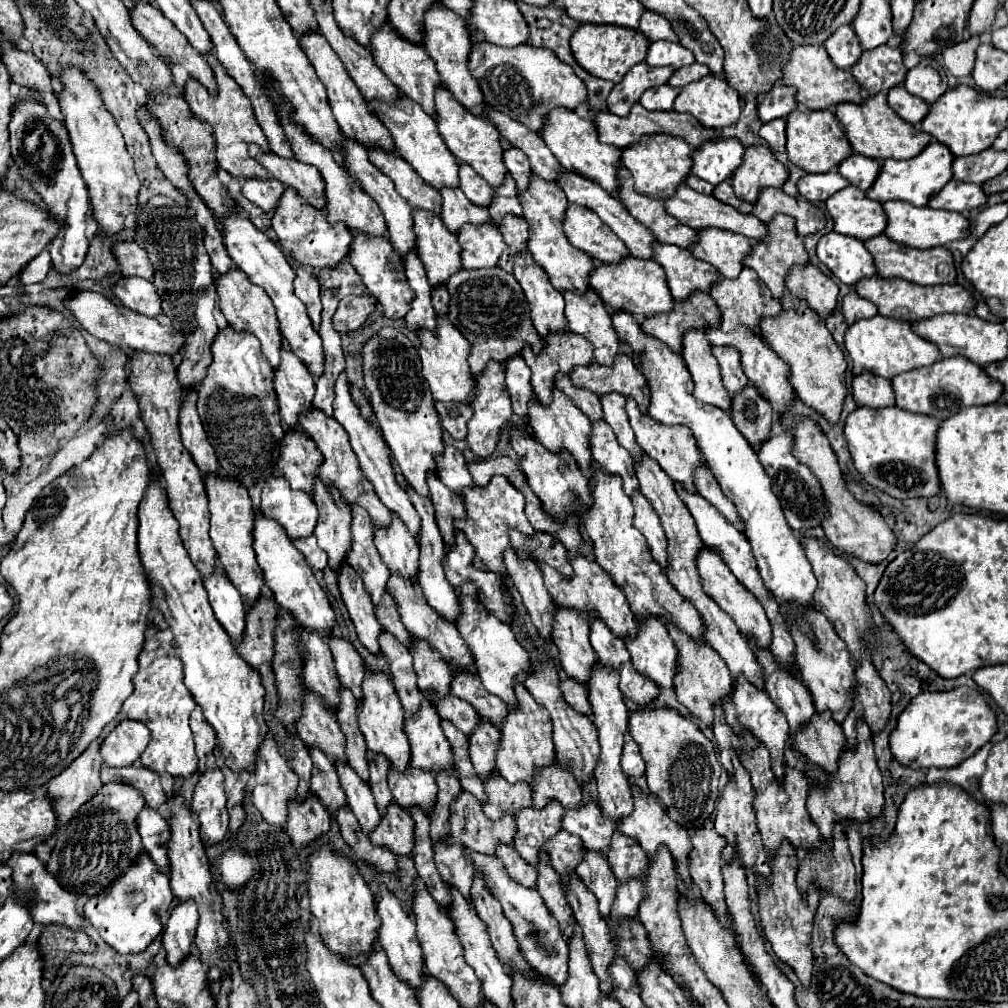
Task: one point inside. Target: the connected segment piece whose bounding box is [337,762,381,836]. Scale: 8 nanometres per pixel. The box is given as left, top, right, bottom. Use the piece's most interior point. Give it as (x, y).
(359, 798)

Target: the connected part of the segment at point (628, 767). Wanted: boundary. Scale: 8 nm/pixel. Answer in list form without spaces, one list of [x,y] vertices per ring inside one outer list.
[[[629,732],[625,734],[625,748],[623,748],[621,766],[629,778],[639,778],[645,774],[645,760],[641,756],[641,748],[633,740],[633,736],[629,736]]]

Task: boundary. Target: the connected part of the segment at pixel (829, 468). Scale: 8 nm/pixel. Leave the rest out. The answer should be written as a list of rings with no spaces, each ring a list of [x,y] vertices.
[[[801,420],[795,428],[795,448],[793,454],[811,468],[811,472],[821,480],[823,486],[823,494],[829,502],[829,518],[823,522],[823,532],[827,536],[827,540],[841,552],[849,554],[849,556],[857,556],[859,560],[865,560],[869,564],[879,564],[883,562],[889,552],[895,548],[897,544],[897,536],[889,530],[889,526],[885,524],[885,520],[881,518],[879,512],[875,512],[873,508],[863,506],[861,502],[857,502],[853,498],[853,494],[845,488],[845,480],[841,474],[841,468],[837,464],[837,458],[829,446],[829,440],[825,438],[825,434],[821,432],[821,428],[813,422],[813,420]]]

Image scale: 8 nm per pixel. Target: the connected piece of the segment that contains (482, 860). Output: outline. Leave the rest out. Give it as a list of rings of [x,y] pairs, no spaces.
[[[465,848],[465,854],[469,856],[469,860],[473,860],[475,876],[483,876],[485,886],[489,888],[489,892],[493,892],[493,896],[501,902],[505,918],[513,924],[513,934],[515,934],[515,938],[519,942],[519,948],[521,948],[525,960],[541,976],[549,978],[557,986],[563,986],[565,980],[567,980],[569,946],[567,946],[567,942],[565,942],[565,938],[561,934],[561,928],[559,928],[555,916],[545,908],[545,902],[541,900],[541,894],[537,890],[533,890],[533,888],[525,888],[525,886],[517,884],[507,874],[505,866],[501,866],[501,862],[495,856],[485,856],[485,854],[473,852],[469,848]]]

